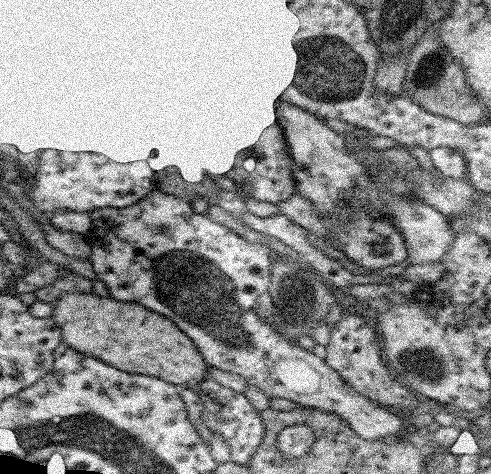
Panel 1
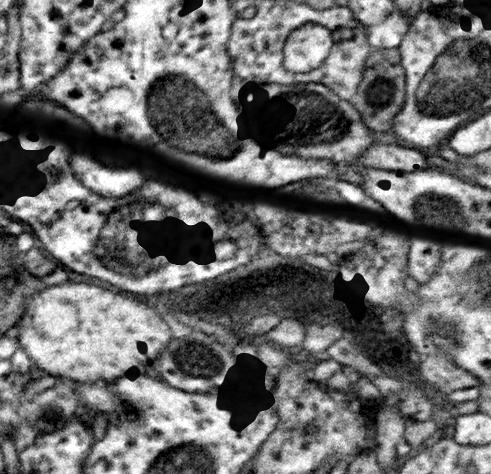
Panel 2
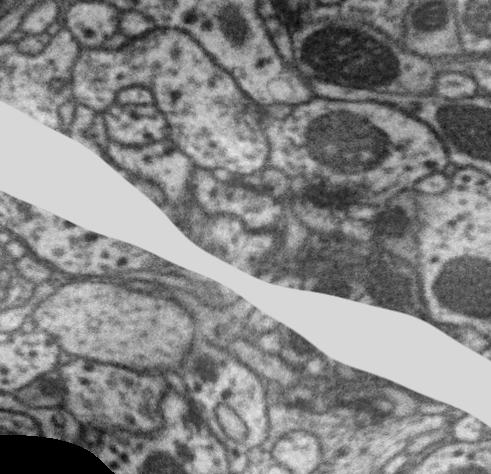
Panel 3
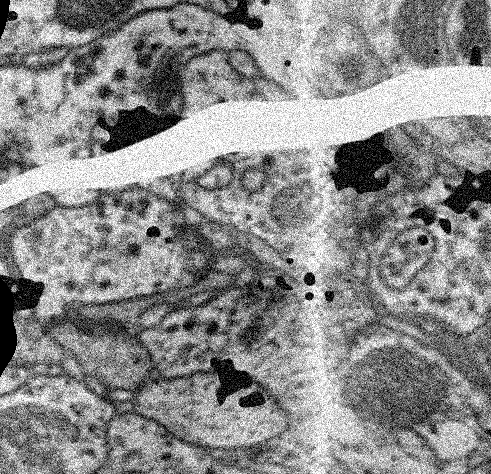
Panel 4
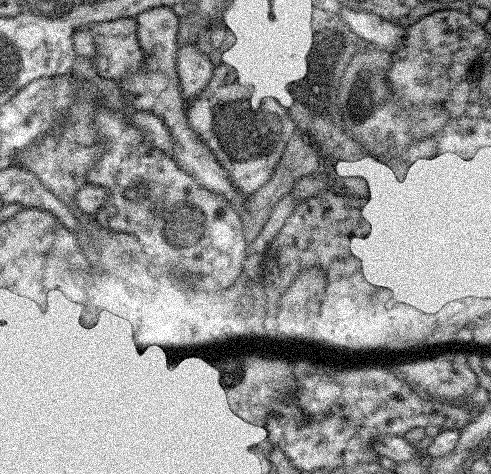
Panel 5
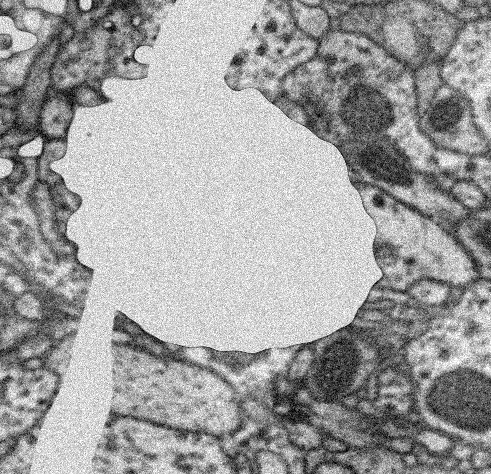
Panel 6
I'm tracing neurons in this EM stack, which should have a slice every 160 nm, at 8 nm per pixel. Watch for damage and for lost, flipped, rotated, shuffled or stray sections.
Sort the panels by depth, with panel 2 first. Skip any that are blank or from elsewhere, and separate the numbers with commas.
2, 3, 6, 1, 5, 4

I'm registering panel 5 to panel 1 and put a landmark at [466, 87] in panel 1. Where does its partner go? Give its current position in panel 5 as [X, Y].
[396, 128]

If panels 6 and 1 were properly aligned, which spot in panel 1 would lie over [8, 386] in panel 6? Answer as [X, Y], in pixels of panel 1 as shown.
[3, 336]

